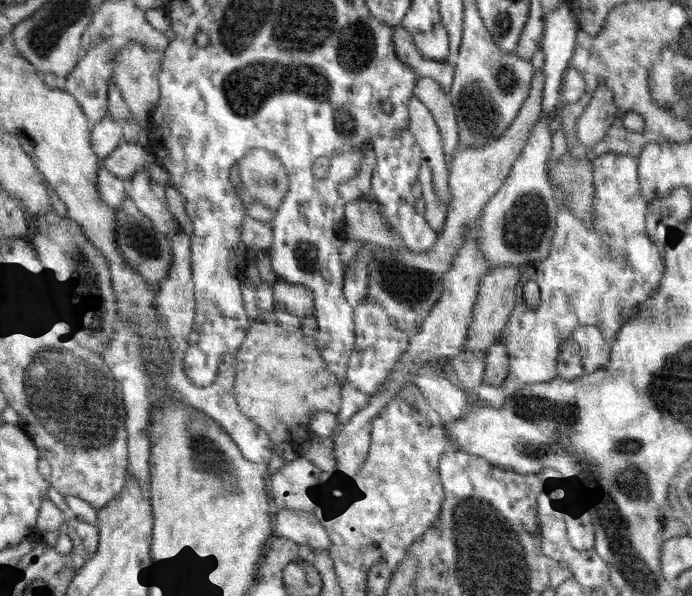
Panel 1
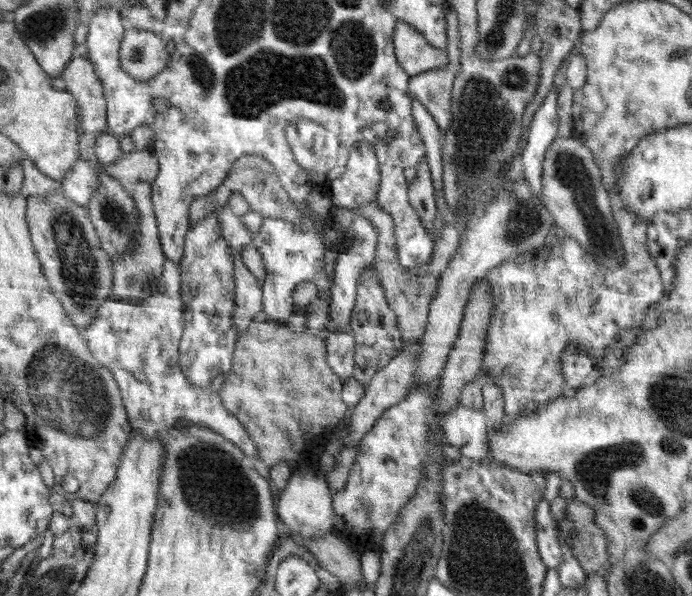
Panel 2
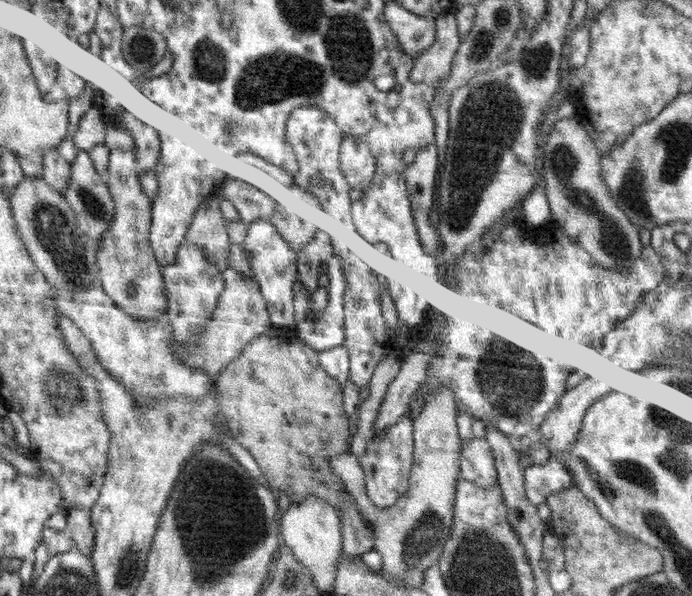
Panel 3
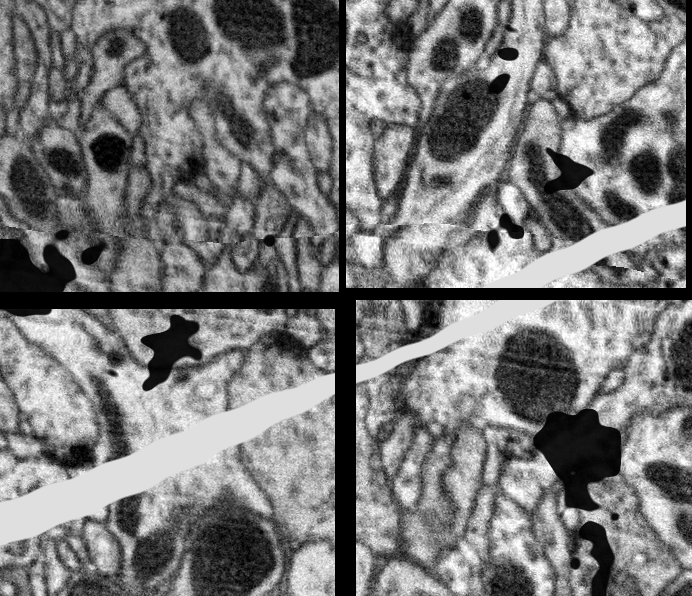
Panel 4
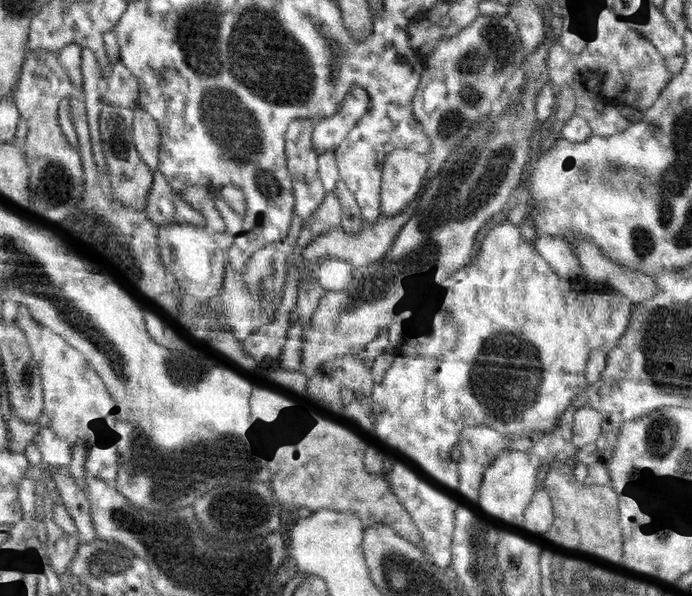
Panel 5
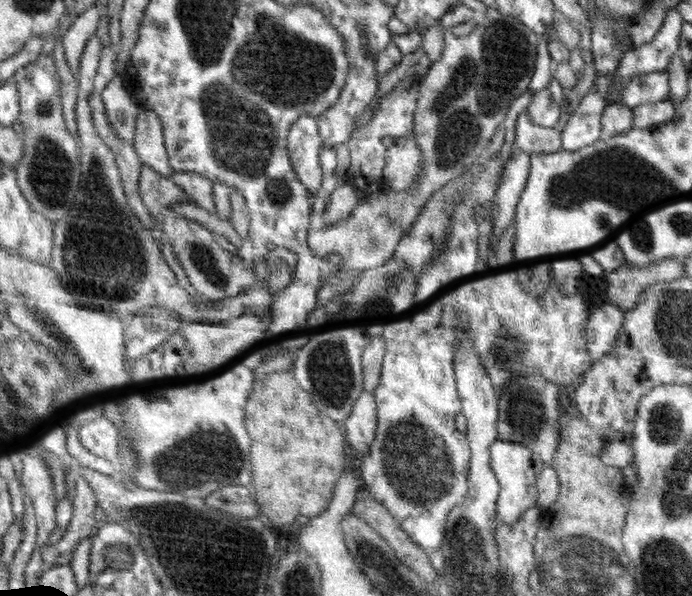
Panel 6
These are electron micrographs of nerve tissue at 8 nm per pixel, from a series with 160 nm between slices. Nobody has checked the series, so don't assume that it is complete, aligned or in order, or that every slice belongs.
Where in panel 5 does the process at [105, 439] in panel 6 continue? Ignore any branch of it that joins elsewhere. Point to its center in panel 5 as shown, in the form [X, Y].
[102, 458]

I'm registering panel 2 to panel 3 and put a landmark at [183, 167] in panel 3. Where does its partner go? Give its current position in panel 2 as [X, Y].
[187, 159]

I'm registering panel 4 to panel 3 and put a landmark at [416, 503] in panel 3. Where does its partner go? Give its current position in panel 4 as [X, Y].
[438, 506]

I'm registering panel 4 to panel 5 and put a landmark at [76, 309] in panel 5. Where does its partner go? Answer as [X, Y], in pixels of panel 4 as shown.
[58, 329]

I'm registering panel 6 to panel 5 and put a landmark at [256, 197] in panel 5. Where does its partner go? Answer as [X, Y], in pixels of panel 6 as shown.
[265, 199]

